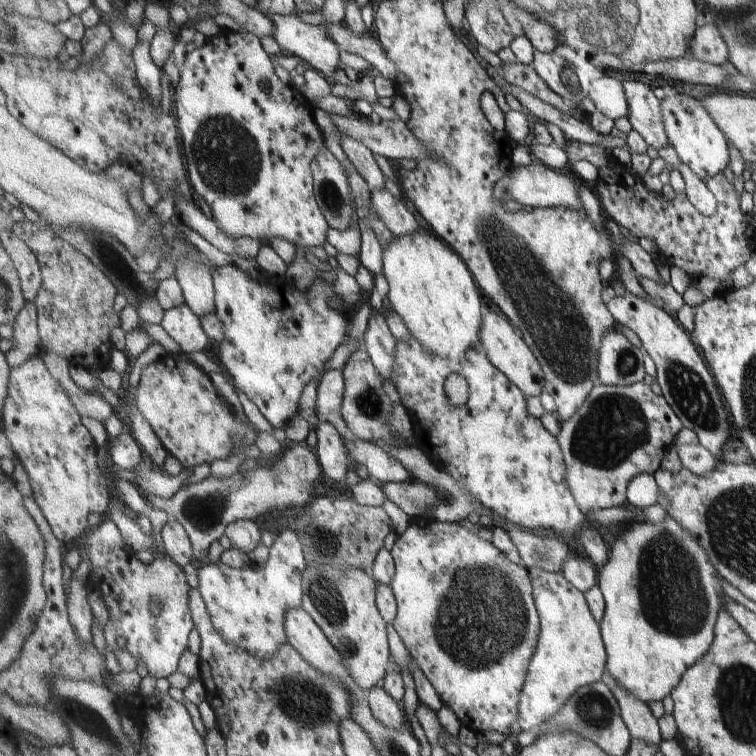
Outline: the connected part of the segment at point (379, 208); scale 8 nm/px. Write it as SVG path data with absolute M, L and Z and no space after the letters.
M387 189L371 192L372 204L381 220L389 227L395 237L421 230L415 214L402 202L401 196L393 196Z

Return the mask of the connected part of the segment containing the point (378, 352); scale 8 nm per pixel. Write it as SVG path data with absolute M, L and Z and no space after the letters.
M374 310L372 312L364 340L364 346L367 349L369 356L372 356L373 362L381 376L388 379L389 382L392 382L390 376L393 372L392 366L394 363L395 349L398 340L393 336L391 328L387 326L387 320L385 320L385 317L386 316L384 316L381 311Z

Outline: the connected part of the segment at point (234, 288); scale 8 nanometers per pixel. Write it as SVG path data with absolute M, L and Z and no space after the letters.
M234 265L217 267L212 276L216 288L216 315L224 324L224 337L219 348L220 366L273 428L283 429L297 414L305 386L320 377L323 380L326 364L350 335L347 334L347 330L351 330L349 322L343 311L329 306L329 300L336 292L318 277L308 290L299 291L289 277L265 274L262 281Z

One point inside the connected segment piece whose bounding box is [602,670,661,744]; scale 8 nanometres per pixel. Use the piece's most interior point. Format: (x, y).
(642, 722)

